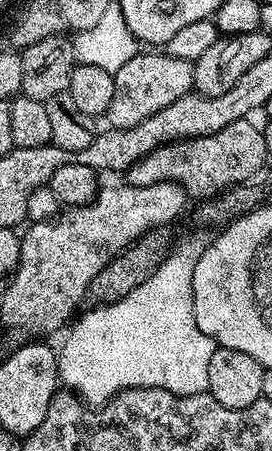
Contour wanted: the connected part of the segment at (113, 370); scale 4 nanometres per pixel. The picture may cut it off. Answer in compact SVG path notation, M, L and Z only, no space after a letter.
M184 238L179 245L177 242L171 248L170 254L166 256L164 263L160 263L160 267L156 267L155 273L131 294L125 295L118 302L91 308L91 313L83 312L69 326L70 334L62 349L57 350L61 384L67 390L77 393L91 407L105 405L111 397L124 389L163 389L175 393L177 397L207 392L208 363L212 363L216 346L211 337L204 335L204 331L196 327L192 299L192 275L203 248L204 241L200 238Z

